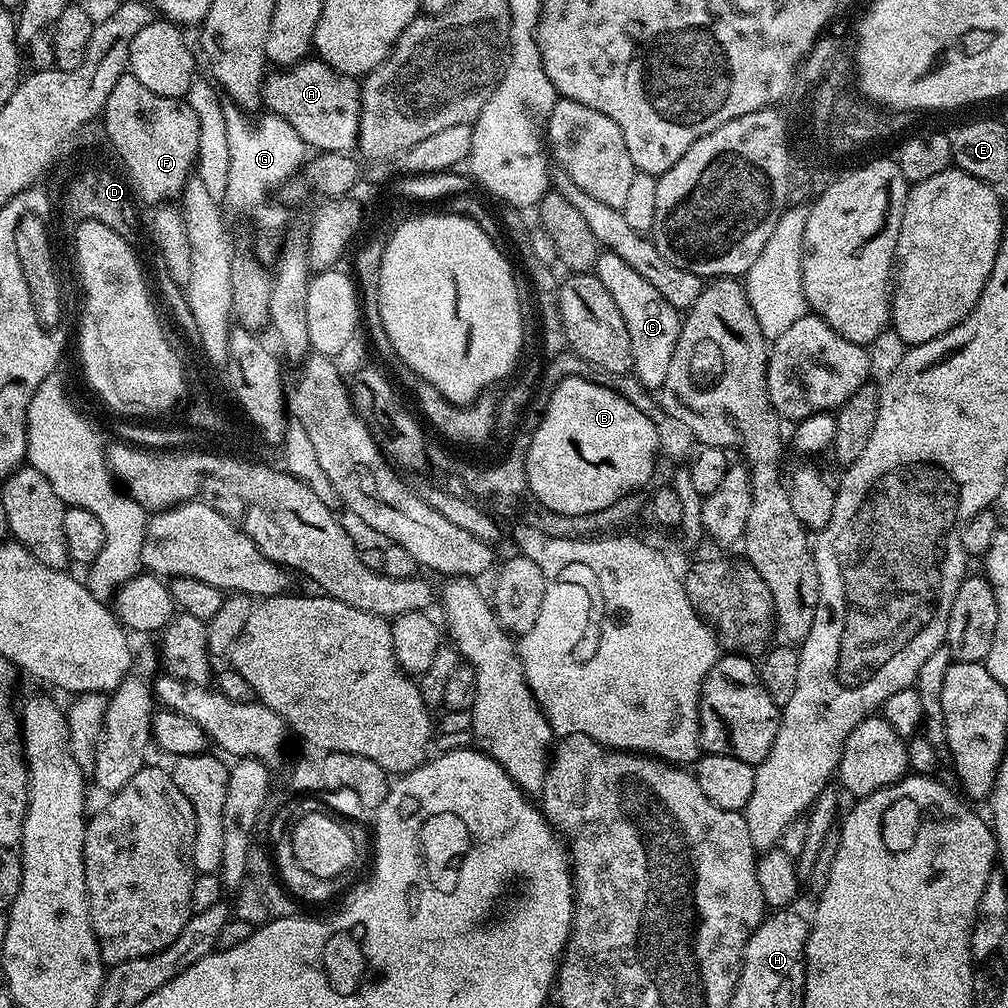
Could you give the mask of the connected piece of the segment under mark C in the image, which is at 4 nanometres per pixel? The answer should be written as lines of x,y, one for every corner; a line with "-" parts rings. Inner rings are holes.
604,250
596,259
594,274
602,286
606,286
610,298
622,310
622,319
626,322
626,330
630,330
630,350
632,351
631,375
638,383
649,390
660,390
666,382
669,372
670,358
674,355
675,344
678,342
682,316
642,274
638,274
618,258
618,254

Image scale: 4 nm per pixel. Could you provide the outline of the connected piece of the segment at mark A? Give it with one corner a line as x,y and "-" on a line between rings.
319,58
301,60
287,70
269,71
264,81
262,100
269,113
290,122
302,142
317,153
348,154
357,147
360,134
360,84

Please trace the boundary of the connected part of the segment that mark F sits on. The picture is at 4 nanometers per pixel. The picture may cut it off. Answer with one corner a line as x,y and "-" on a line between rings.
130,74
111,95
107,128
131,165
140,193
148,200
175,201
197,167
199,122
194,110
183,99
166,98
146,90
146,86

